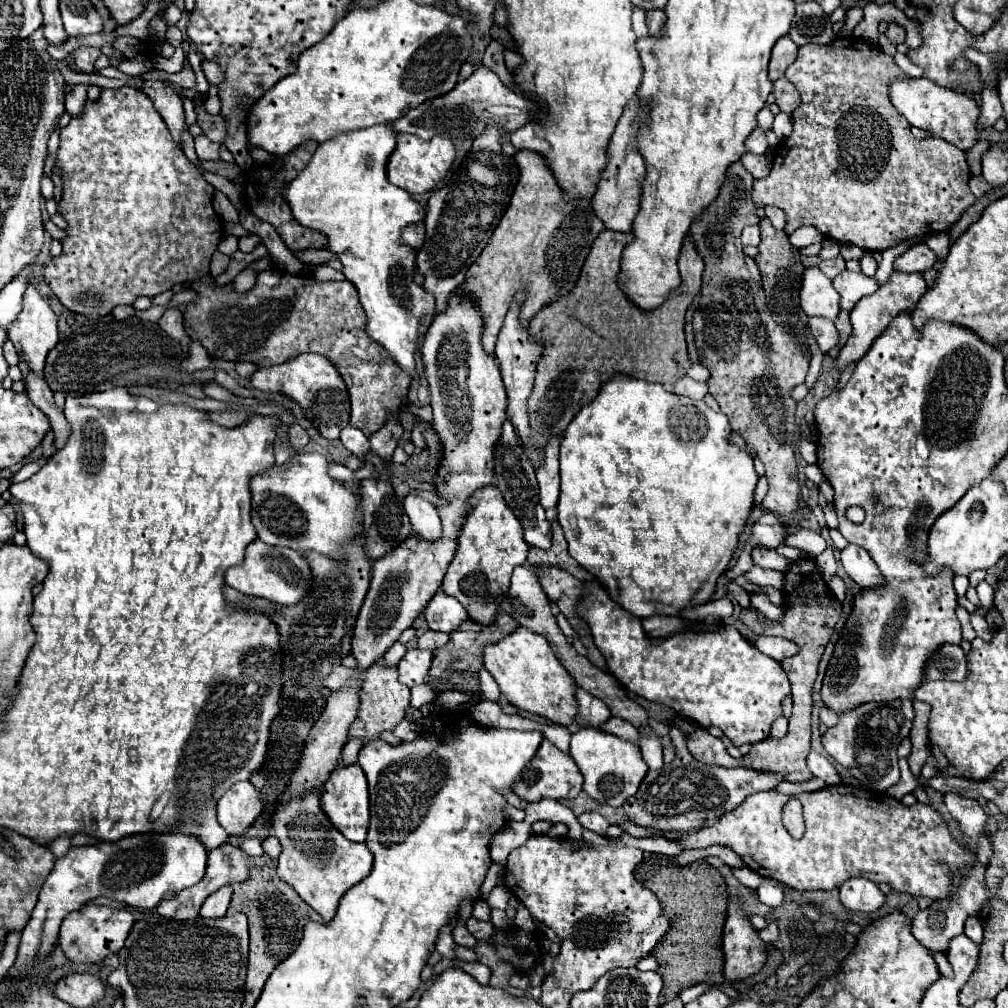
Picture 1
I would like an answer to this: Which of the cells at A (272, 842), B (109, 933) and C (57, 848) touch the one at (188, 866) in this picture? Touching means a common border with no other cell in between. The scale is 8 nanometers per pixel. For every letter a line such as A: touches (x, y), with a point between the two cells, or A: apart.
A: apart
B: touches (64, 918)
C: touches (63, 853)

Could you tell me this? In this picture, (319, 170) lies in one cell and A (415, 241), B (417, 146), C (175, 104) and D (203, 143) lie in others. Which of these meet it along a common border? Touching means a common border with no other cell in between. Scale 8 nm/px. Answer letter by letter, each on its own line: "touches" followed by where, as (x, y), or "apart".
A: touches (400, 231)
B: touches (386, 169)
C: apart
D: apart

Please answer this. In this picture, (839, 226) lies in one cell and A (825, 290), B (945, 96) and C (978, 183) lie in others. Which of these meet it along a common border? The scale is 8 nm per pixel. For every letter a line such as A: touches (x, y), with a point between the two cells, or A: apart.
A: apart
B: touches (894, 105)
C: touches (969, 188)

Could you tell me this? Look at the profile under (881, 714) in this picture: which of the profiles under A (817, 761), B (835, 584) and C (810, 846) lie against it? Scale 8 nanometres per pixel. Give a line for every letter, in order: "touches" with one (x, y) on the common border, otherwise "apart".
A: touches (831, 760)
B: apart
C: touches (876, 789)

